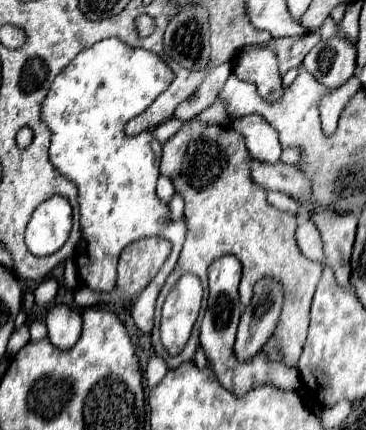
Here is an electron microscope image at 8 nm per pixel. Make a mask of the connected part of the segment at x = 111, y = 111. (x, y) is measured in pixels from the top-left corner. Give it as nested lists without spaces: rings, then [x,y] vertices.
[[[119,39],[111,41],[99,41],[93,47],[81,51],[53,81],[45,103],[43,103],[43,119],[51,129],[51,149],[49,149],[49,159],[55,165],[55,169],[73,181],[79,189],[80,224],[81,237],[78,243],[79,257],[76,257],[78,275],[85,281],[87,287],[107,293],[115,289],[117,281],[117,259],[121,251],[143,237],[163,237],[171,241],[173,249],[161,271],[153,277],[153,281],[137,295],[133,307],[131,307],[131,317],[135,325],[143,333],[151,333],[153,329],[153,311],[155,311],[155,301],[157,295],[165,283],[165,279],[171,275],[175,269],[175,263],[179,259],[183,241],[185,241],[185,221],[173,221],[169,219],[169,207],[161,203],[155,195],[155,183],[160,176],[160,160],[162,156],[162,144],[151,135],[151,133],[139,133],[139,135],[125,135],[125,125],[129,119],[135,115],[143,113],[155,97],[167,89],[167,85],[173,81],[173,71],[171,67],[161,61],[155,53],[145,51],[145,49],[135,49],[125,45]]]

